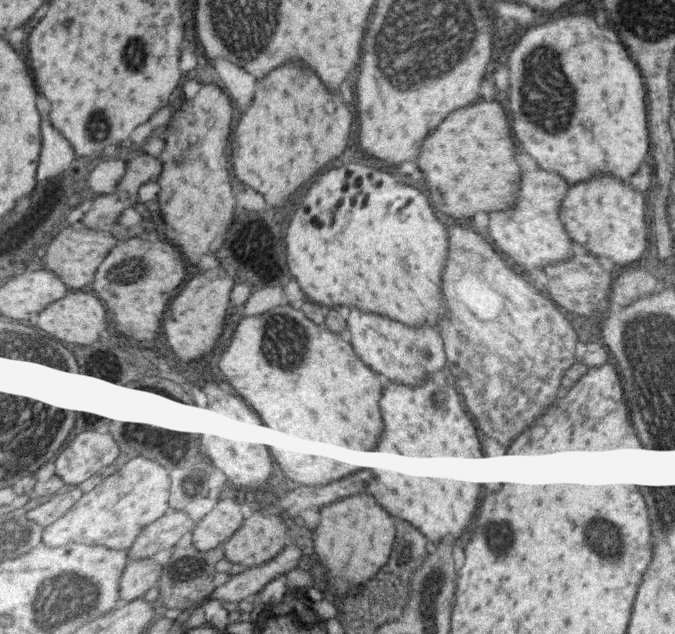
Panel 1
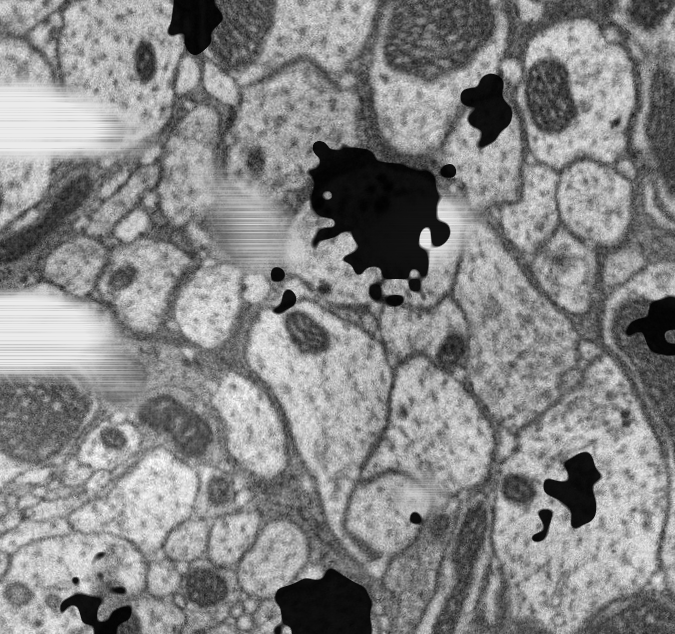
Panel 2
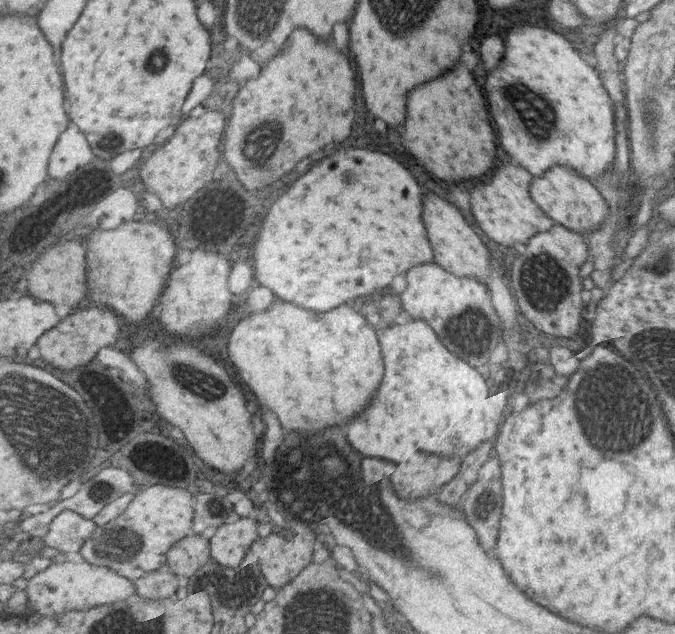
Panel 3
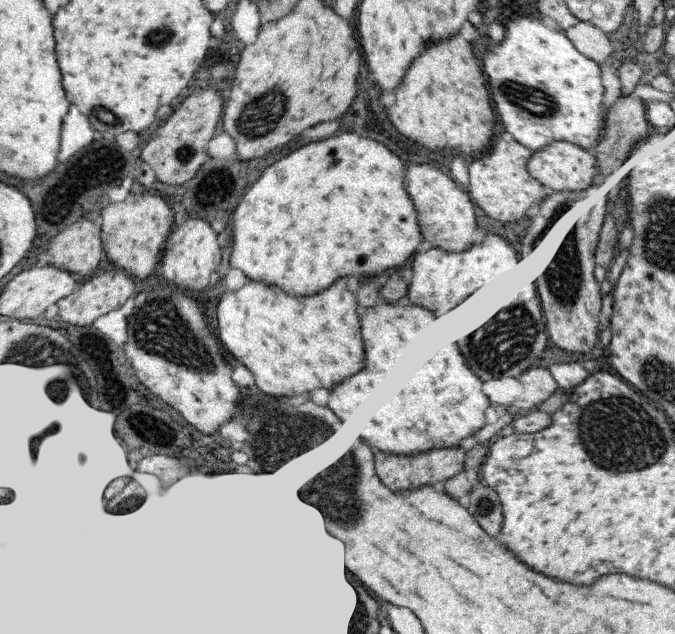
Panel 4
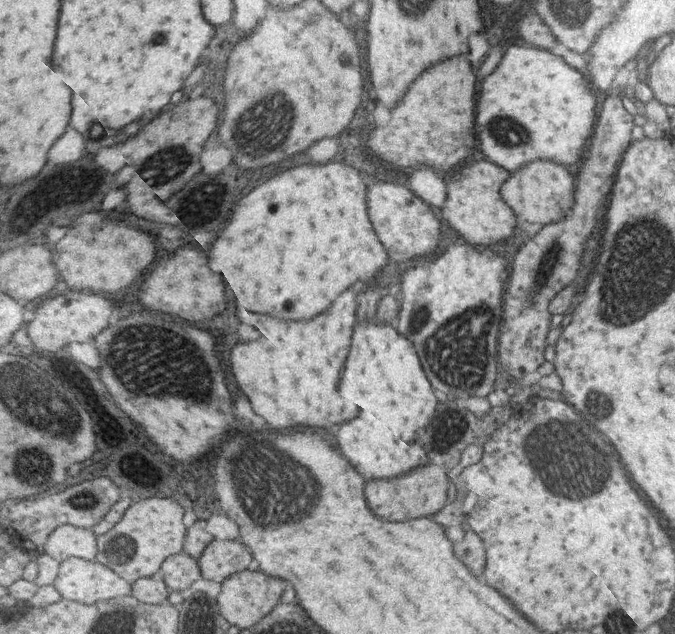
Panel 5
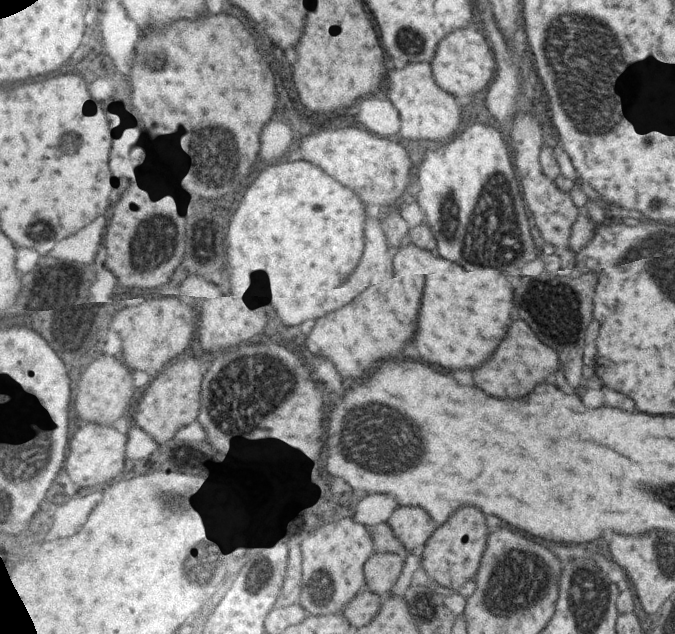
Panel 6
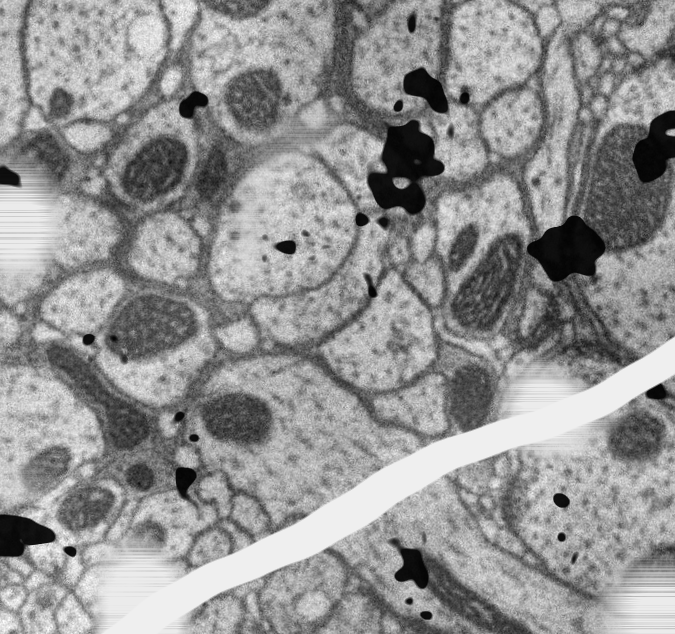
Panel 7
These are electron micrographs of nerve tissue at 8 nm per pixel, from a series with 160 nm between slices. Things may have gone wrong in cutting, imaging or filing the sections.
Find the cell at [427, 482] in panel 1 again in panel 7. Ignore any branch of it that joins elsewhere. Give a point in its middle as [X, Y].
[392, 344]

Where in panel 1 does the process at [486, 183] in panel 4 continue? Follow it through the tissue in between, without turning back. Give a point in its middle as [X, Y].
[530, 236]

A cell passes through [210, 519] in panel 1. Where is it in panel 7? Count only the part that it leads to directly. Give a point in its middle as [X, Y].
[250, 514]

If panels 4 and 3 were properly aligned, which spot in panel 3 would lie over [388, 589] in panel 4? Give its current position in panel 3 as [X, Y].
[384, 580]

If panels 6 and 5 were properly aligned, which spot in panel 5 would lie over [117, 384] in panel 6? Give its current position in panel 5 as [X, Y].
[31, 267]

